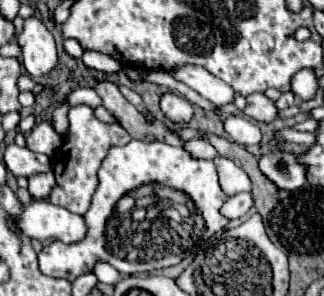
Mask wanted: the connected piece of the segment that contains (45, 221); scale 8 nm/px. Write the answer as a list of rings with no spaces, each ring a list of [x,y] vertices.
[[[31,201],[25,205],[17,225],[27,237],[39,239],[43,245],[53,241],[79,243],[87,235],[87,225],[81,215],[49,201]]]

